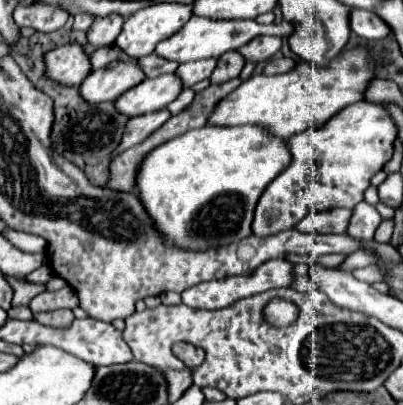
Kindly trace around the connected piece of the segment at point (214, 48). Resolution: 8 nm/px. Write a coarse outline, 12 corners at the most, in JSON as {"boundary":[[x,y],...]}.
{"boundary":[[191,20],[155,54],[173,62],[219,58],[255,36],[289,36],[289,22]]}

